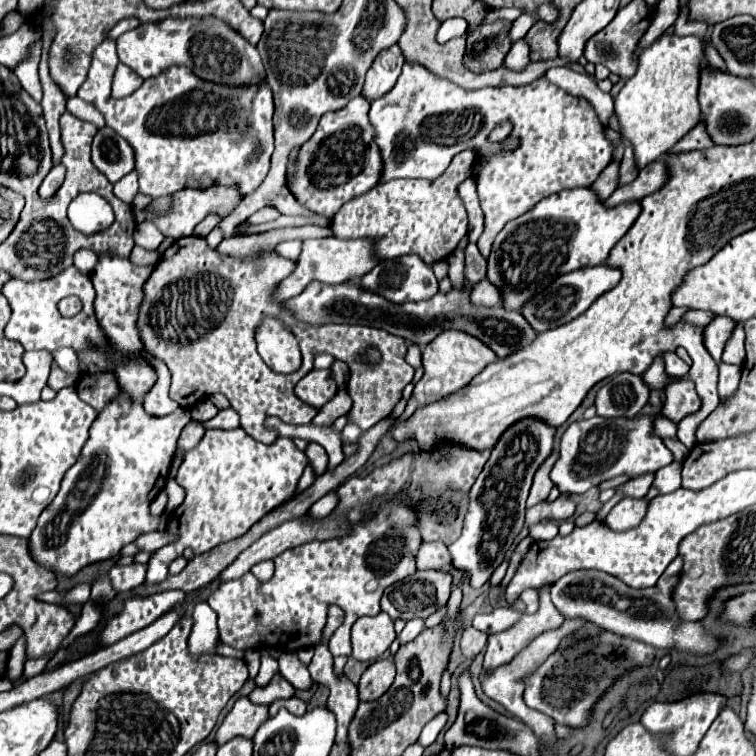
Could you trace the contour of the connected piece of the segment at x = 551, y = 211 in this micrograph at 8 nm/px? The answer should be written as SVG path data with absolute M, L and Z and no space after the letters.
M571 188L571 190L557 192L549 198L543 198L533 210L511 220L499 232L499 236L495 238L495 244L493 244L493 252L487 260L489 262L487 278L491 284L495 284L495 286L499 286L499 290L503 290L503 306L511 308L511 310L519 310L519 306L523 306L523 302L527 302L527 298L531 298L531 294L539 294L539 290L543 290L543 286L549 286L557 276L579 270L579 268L603 264L607 260L611 248L633 226L639 212L641 212L639 200L623 202L619 206L609 208L603 204L603 200L597 198L593 188Z

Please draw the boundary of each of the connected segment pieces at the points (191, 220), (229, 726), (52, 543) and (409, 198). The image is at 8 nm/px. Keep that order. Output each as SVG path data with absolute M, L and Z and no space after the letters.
M181 190L173 194L173 206L171 212L165 216L153 216L149 208L145 208L147 220L151 220L165 236L169 238L185 238L191 236L195 226L207 216L207 214L219 214L229 216L237 202L239 202L237 190Z
M239 698L231 712L225 716L223 724L215 732L215 744L223 746L235 736L253 738L257 728L267 720L267 706L255 706L249 698Z
M97 254L97 264L91 272L91 282L95 286L95 316L99 326L103 328L103 334L107 338L109 352L103 352L99 346L91 346L89 350L77 352L79 356L79 370L83 374L101 374L111 372L121 388L119 398L111 400L95 418L89 430L89 438L81 450L81 456L77 462L65 472L61 490L55 496L55 500L41 512L37 528L33 530L29 538L29 552L31 558L45 566L51 572L61 574L77 574L83 566L101 562L107 558L113 558L121 552L123 546L135 542L139 536L165 530L165 520L161 516L149 514L149 504L153 498L165 488L169 466L173 460L173 452L177 448L177 438L183 430L183 426L191 420L187 412L173 412L165 418L149 416L143 410L143 396L153 388L157 380L157 372L151 360L151 354L145 350L139 330L137 330L137 316L143 302L143 284L151 276L151 266L135 266L129 258L121 258L117 254Z
M475 150L459 152L443 176L435 182L423 180L391 180L346 202L333 217L330 228L337 238L375 238L377 256L399 258L403 254L417 254L423 262L433 264L445 260L467 234L467 212L459 198L459 184L473 174Z

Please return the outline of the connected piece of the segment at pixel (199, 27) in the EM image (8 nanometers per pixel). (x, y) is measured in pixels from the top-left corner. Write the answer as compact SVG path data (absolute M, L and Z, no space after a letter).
M165 18L161 22L151 22L151 24L141 24L135 30L125 32L119 40L117 40L117 52L119 58L125 66L129 66L131 70L135 70L141 78L151 78L161 74L161 70L165 70L169 64L175 66L187 66L189 70L193 70L195 74L199 74L201 78L209 78L211 82L227 82L227 84L241 84L241 82L257 82L259 78L265 76L263 72L263 64L261 64L261 56L257 46L249 44L239 32L235 32L231 26L227 26L225 22L221 22L219 18Z

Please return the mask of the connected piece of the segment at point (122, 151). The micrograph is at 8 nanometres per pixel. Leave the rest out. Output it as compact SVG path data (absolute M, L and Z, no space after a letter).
M103 126L93 138L91 162L109 182L117 182L135 168L135 152L125 138L109 126Z

